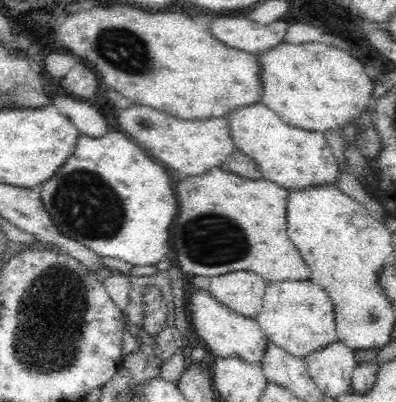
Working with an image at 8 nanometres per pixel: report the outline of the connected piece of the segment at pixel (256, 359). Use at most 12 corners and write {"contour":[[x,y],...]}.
{"contour":[[190,293],[190,320],[209,357],[259,365],[268,338],[255,318]]}

